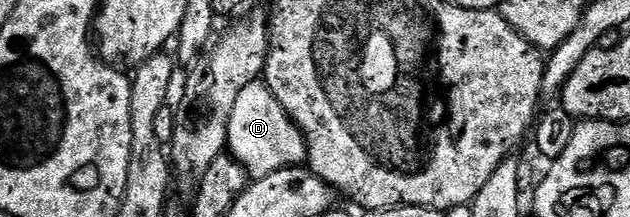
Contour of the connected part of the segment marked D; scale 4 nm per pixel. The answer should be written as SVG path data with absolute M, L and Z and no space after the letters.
M258 80L243 89L234 103L234 111L230 111L227 152L236 158L249 178L255 179L279 169L303 166L308 155L308 142L299 127L288 118L278 99L274 99L268 86Z

